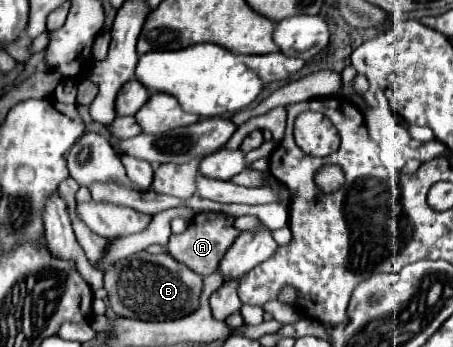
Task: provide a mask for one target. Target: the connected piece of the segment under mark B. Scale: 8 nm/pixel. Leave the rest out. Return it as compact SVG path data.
M140 252L132 258L118 260L104 274L104 288L110 298L112 310L122 318L166 322L192 314L200 306L200 294L204 288L204 276L174 260L170 254Z

